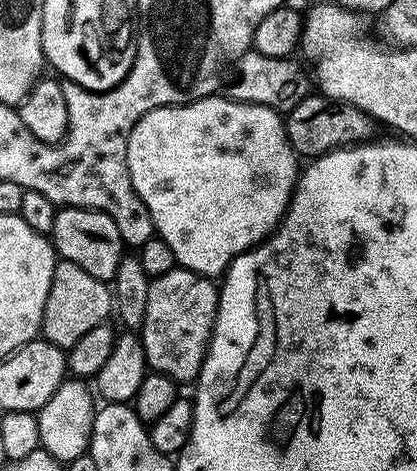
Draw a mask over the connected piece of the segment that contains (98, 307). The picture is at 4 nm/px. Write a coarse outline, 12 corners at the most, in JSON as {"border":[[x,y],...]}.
{"border":[[58,258],[40,334],[68,349],[114,314],[114,292]]}

